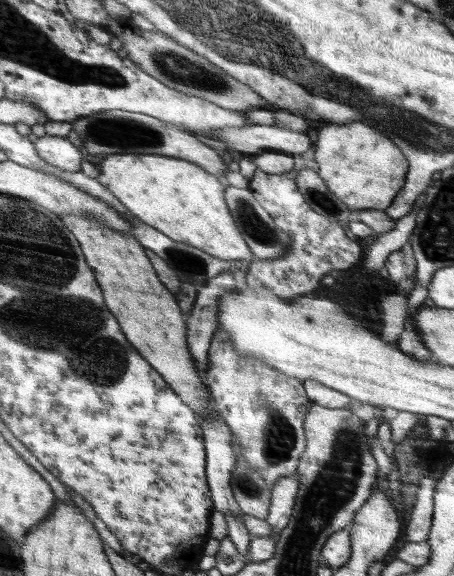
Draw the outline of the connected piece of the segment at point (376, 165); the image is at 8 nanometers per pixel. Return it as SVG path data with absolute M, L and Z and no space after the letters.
M346 122L324 126L314 146L318 175L351 211L387 209L405 185L407 157L392 139L368 124Z

